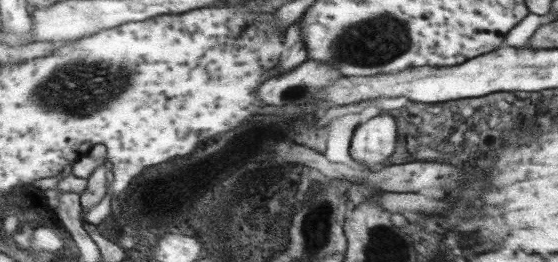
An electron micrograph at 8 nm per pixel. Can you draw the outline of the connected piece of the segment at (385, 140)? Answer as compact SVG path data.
M379 115L362 123L352 135L351 158L359 164L377 169L395 151L395 119L391 115Z

